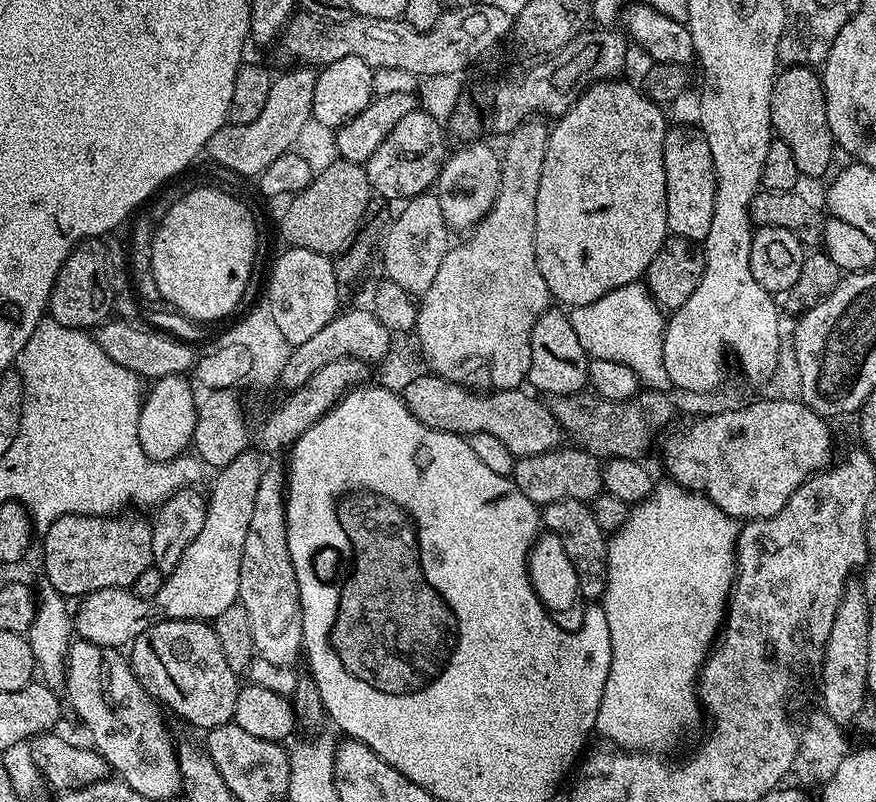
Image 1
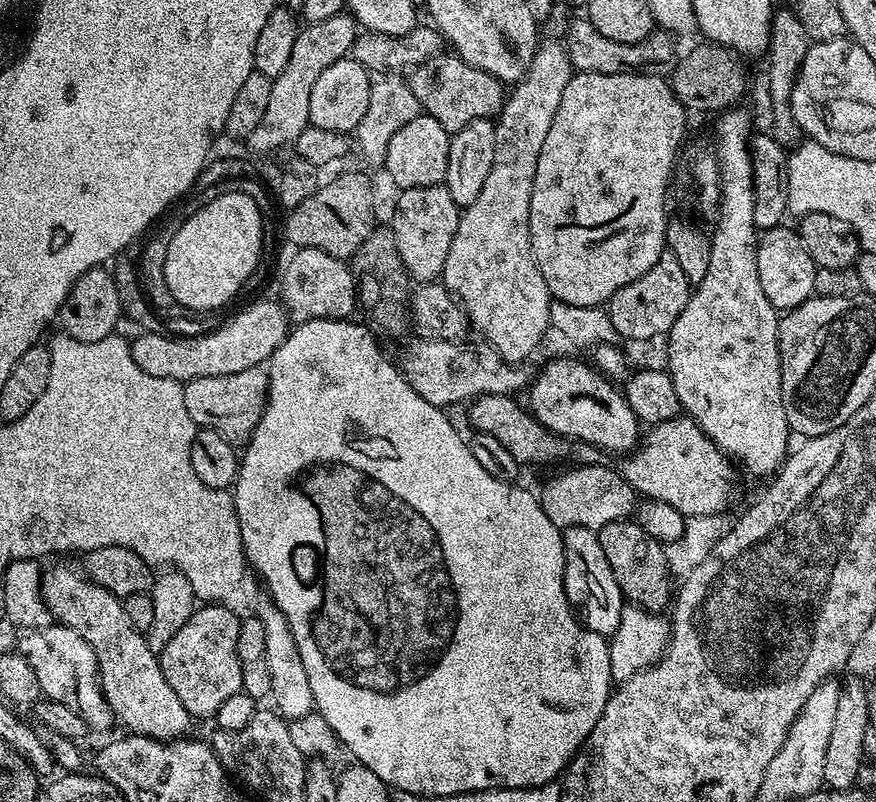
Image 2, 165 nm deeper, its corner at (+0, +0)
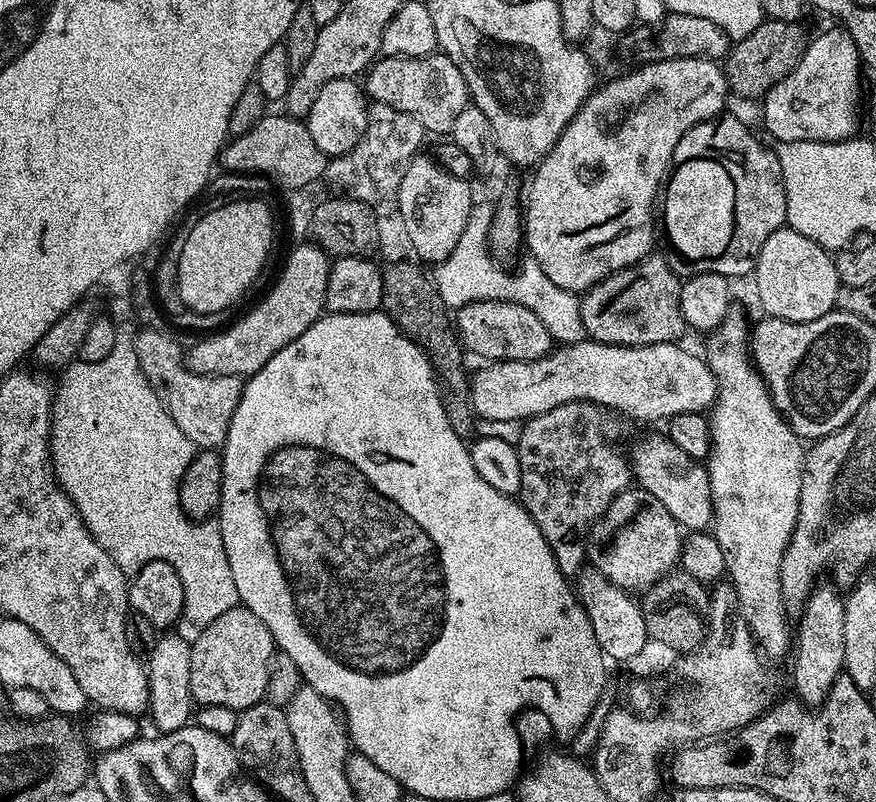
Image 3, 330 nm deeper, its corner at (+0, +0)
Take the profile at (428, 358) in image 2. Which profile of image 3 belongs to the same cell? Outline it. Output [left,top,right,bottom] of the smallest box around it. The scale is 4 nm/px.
[471,338,716,424]

